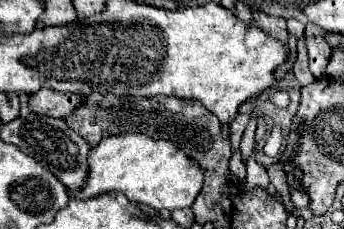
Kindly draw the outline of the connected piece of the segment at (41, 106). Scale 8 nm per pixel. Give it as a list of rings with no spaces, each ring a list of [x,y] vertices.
[[[42,88],[38,94],[30,96],[32,112],[52,118],[68,118],[82,102],[82,94],[62,94],[50,88]]]

